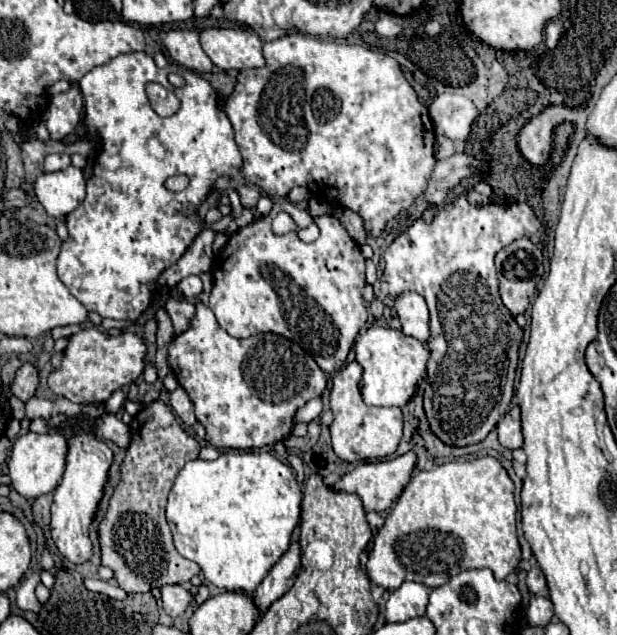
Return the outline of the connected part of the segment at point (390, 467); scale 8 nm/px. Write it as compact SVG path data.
M406 453L406 455L400 455L396 459L390 459L390 461L376 461L376 463L360 463L356 469L352 469L350 473L346 473L338 483L334 483L332 487L334 489L340 489L340 491L348 491L348 493L356 493L360 495L362 503L364 503L364 509L366 511L386 511L392 507L392 503L400 497L402 489L408 485L410 481L410 475L416 467L416 453Z

